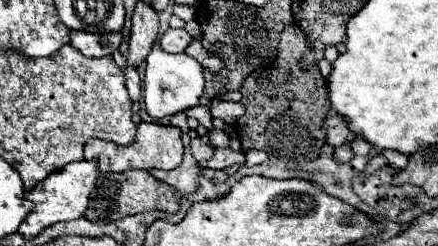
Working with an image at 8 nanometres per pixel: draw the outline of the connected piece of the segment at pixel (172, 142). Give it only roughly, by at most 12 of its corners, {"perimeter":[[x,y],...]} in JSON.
{"perimeter":[[141,122],[129,146],[91,138],[85,158],[101,172],[173,170],[181,130]]}

